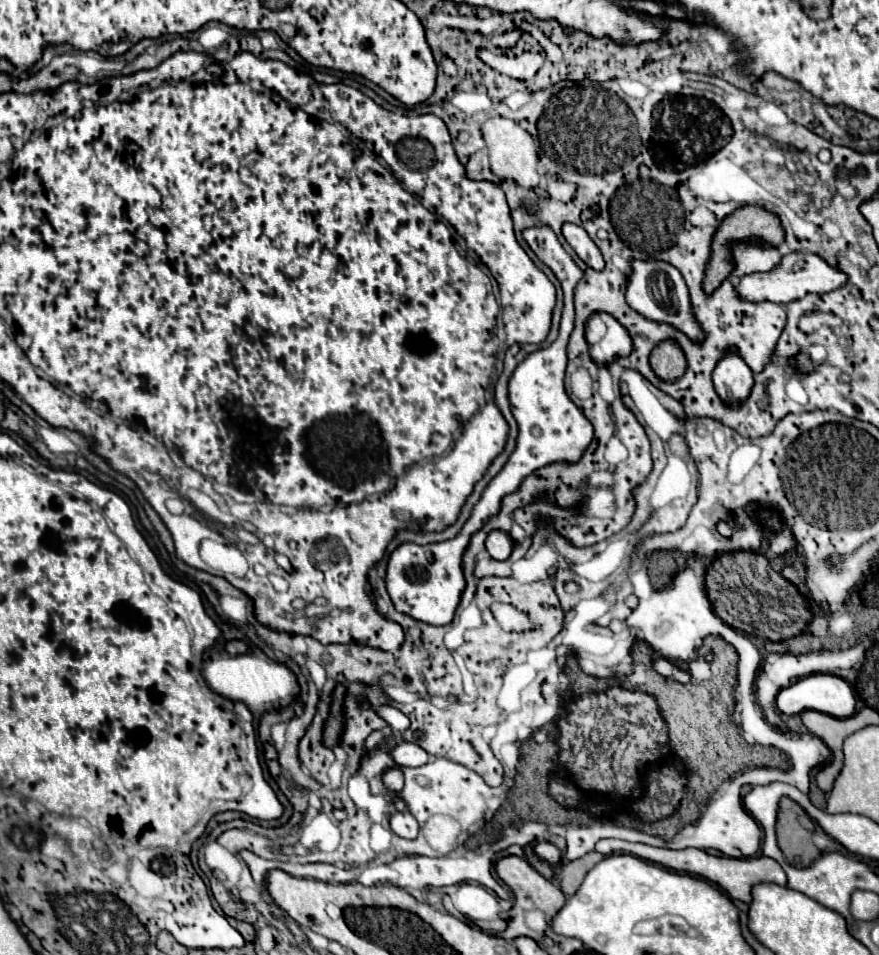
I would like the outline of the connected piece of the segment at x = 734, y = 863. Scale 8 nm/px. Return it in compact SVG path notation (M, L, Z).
M601 839L595 845L595 851L603 853L603 855L611 855L611 853L631 853L637 855L645 861L663 865L667 869L673 871L683 871L689 875L699 875L715 885L719 885L721 889L725 889L733 899L739 899L743 903L751 903L751 887L757 883L777 883L777 885L785 885L787 883L787 875L783 873L781 865L775 859L769 857L751 857L751 859L731 859L731 857L715 857L709 855L701 849L681 849L681 851L673 851L673 849L659 849L659 847L651 847L651 845L643 845L643 843L631 843L631 841L621 841L621 839Z

